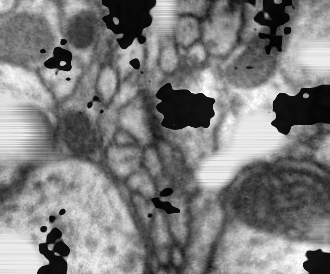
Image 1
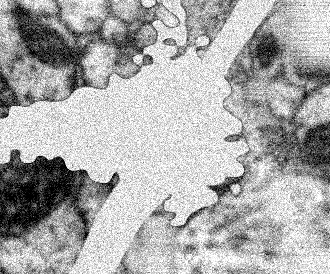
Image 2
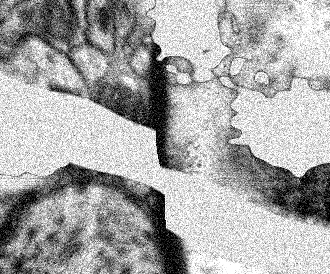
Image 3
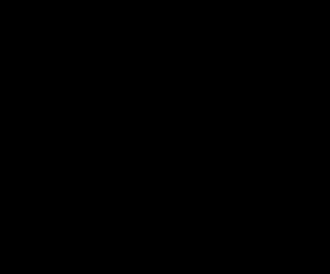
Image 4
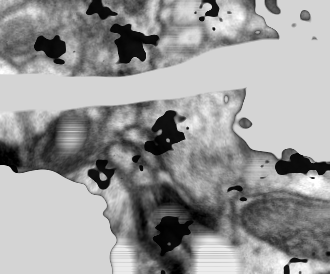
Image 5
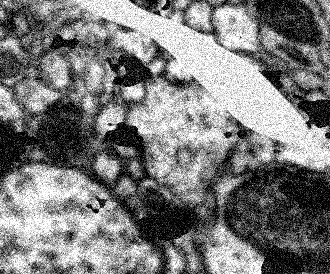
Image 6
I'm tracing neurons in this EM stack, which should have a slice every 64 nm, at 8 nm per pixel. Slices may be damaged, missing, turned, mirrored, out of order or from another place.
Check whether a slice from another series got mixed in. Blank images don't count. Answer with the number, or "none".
none

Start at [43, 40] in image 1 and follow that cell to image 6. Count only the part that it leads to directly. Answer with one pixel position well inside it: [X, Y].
[3, 62]

